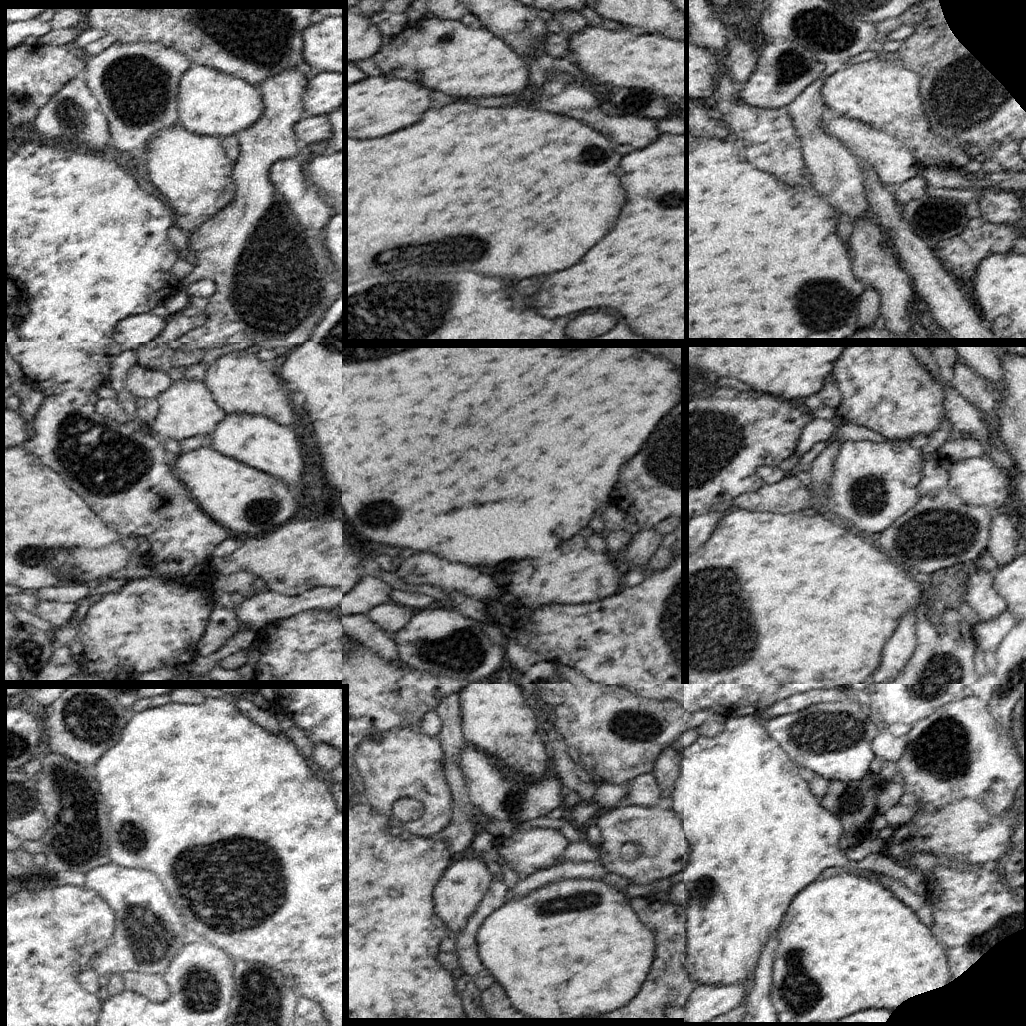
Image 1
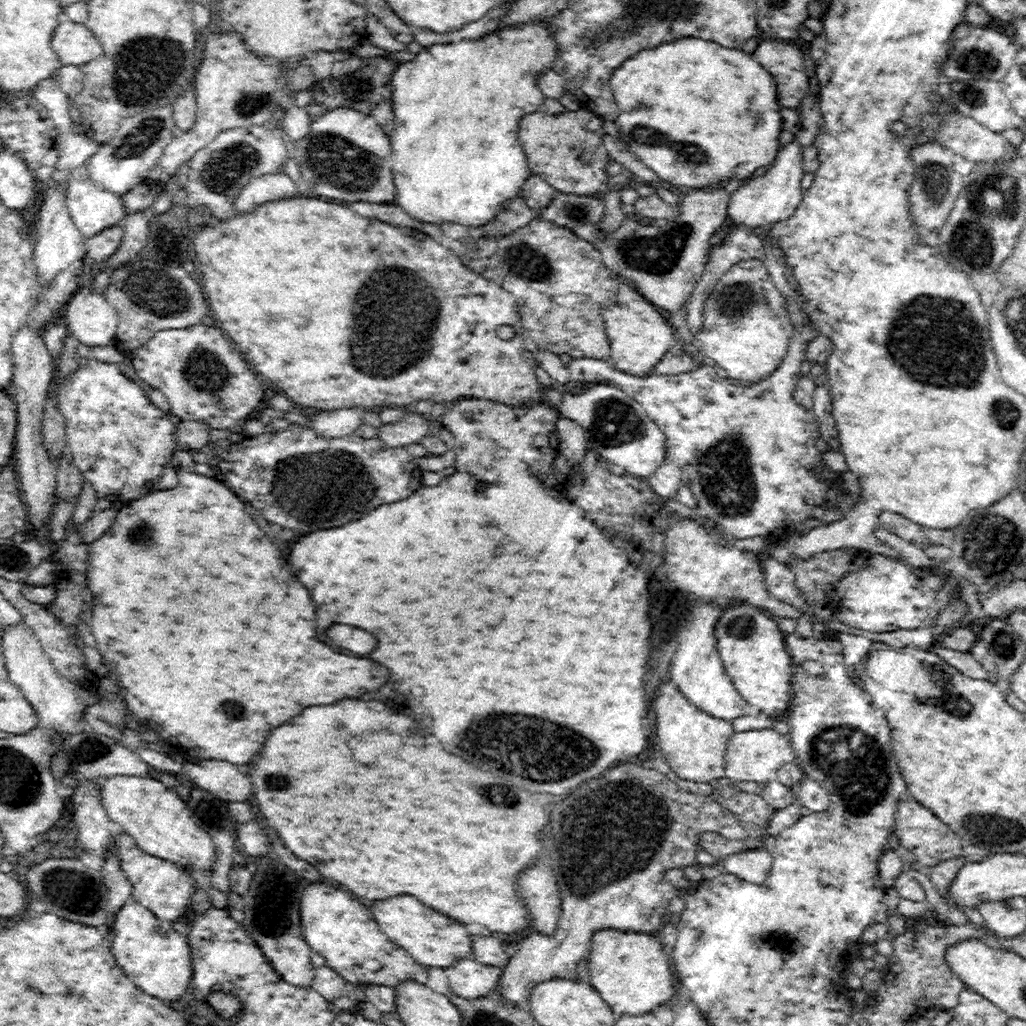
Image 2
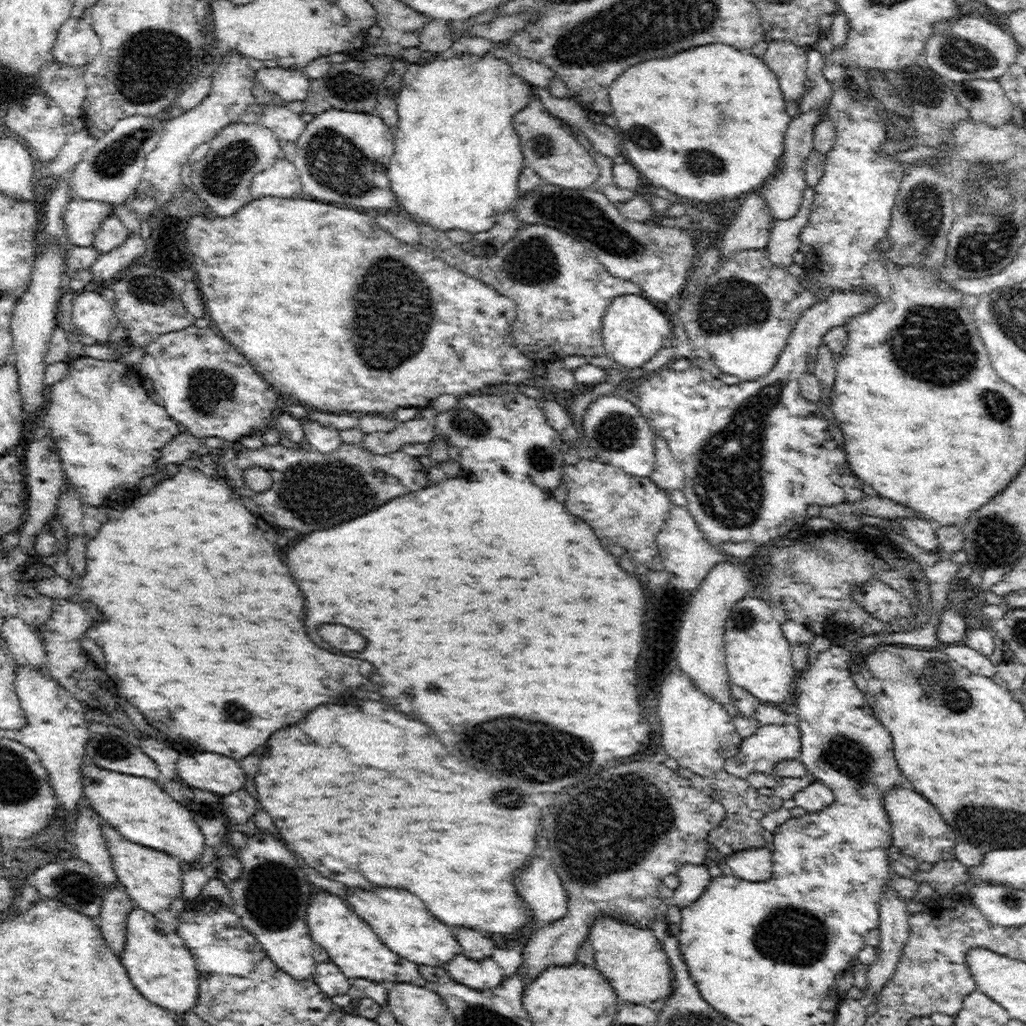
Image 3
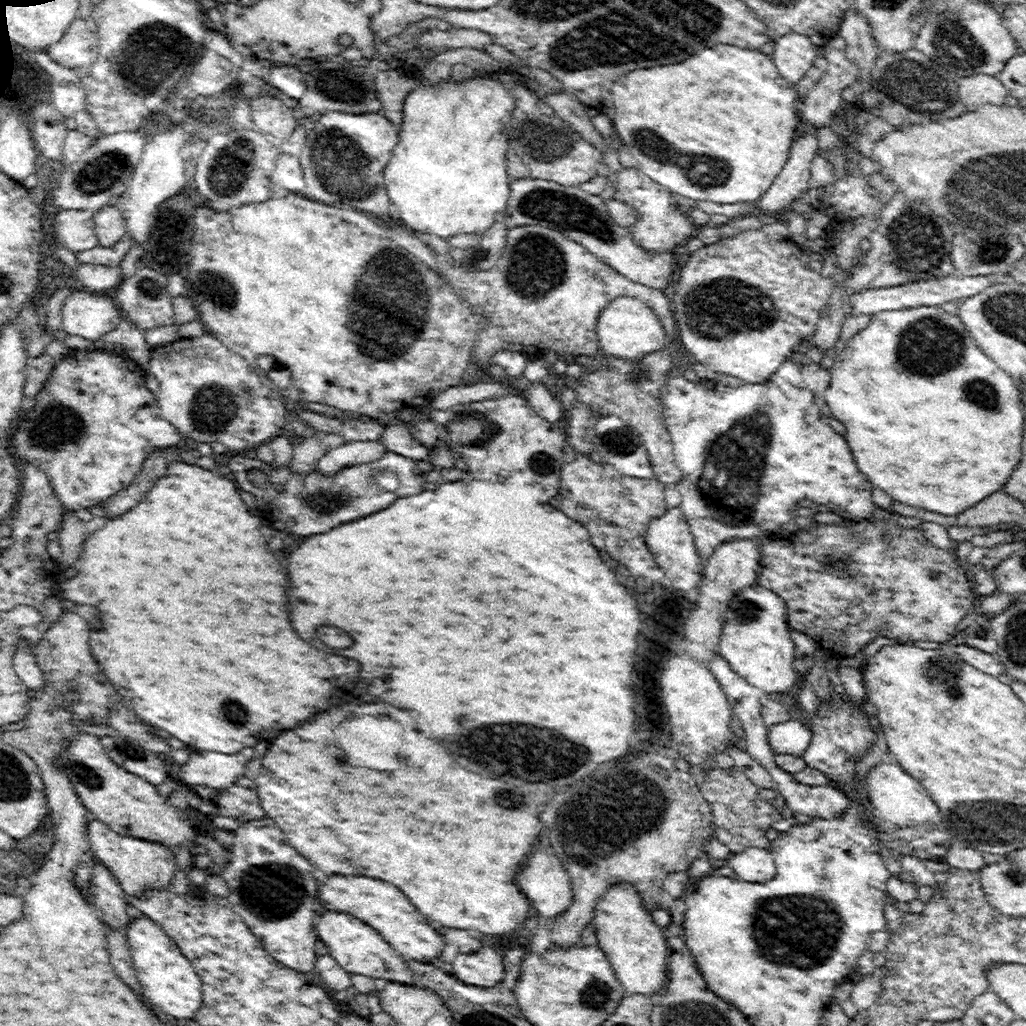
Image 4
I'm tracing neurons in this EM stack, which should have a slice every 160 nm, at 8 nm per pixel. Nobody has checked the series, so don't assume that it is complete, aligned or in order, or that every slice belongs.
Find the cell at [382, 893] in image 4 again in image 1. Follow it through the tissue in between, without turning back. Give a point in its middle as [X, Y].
[381, 105]

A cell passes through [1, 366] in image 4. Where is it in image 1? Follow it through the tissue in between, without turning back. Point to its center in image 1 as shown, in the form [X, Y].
[1021, 302]

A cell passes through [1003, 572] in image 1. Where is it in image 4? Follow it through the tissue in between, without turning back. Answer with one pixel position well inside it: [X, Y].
[76, 228]

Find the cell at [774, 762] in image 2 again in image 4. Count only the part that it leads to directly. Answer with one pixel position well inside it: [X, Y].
[792, 738]

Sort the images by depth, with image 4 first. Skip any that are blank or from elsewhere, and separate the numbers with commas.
4, 3, 2, 1

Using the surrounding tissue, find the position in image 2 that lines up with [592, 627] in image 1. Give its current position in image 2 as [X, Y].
[495, 378]

